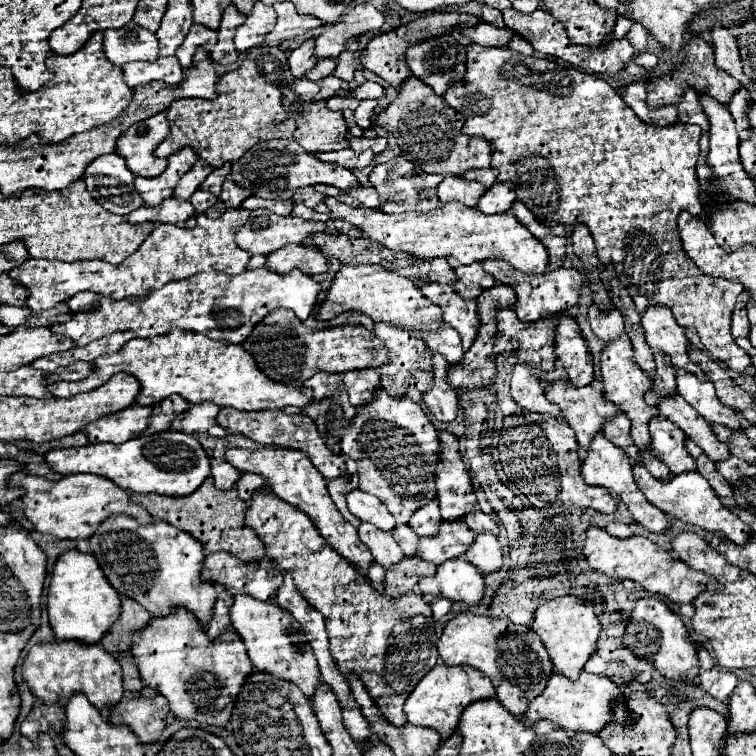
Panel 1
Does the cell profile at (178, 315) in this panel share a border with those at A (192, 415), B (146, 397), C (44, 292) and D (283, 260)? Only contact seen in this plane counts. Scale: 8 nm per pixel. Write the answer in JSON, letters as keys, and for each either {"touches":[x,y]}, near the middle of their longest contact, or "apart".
{"A":"apart","B":{"touches":[190,331]},"C":{"touches":[156,289]},"D":{"touches":[288,271]}}

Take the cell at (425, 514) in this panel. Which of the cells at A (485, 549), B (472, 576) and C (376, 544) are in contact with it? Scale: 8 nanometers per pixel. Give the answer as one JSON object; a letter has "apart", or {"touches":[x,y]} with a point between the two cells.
{"A":"apart","B":"apart","C":"apart"}

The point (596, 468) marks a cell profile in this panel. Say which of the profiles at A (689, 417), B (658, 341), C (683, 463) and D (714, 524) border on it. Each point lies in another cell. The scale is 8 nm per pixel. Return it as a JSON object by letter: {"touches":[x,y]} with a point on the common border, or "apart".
{"A":"apart","B":"apart","C":"apart","D":{"touches":[645,495]}}

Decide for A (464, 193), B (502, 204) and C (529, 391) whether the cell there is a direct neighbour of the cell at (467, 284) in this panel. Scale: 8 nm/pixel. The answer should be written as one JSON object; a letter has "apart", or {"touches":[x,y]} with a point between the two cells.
{"A":"apart","B":"apart","C":"apart"}

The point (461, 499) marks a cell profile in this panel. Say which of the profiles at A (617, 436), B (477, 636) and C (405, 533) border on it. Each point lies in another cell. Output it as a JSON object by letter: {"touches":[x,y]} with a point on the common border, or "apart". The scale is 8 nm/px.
{"A":"apart","B":"apart","C":"apart"}

